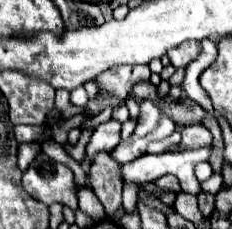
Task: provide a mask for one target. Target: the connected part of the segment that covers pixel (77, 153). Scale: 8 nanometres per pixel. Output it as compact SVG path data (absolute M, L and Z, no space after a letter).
M83 130L78 142L74 146L69 145L68 143L64 144L64 148L68 154L78 163L81 163L85 158L85 148L89 142L91 134L92 130Z

